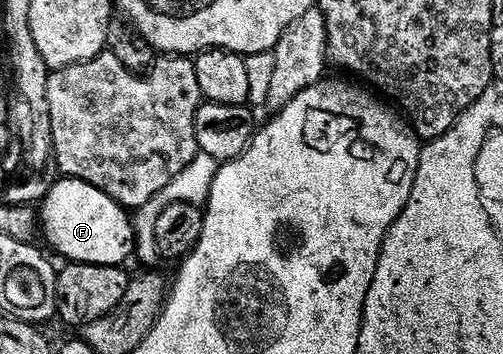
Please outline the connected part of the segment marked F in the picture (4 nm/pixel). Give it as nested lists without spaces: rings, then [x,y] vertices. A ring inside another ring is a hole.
[[[60,177],[49,182],[47,191],[39,200],[38,227],[44,230],[44,239],[60,255],[65,255],[65,260],[74,263],[114,263],[123,264],[127,255],[134,251],[134,236],[132,233],[132,221],[129,212],[120,204],[114,202],[109,195],[102,193],[94,185],[90,185],[81,179],[69,179]]]

